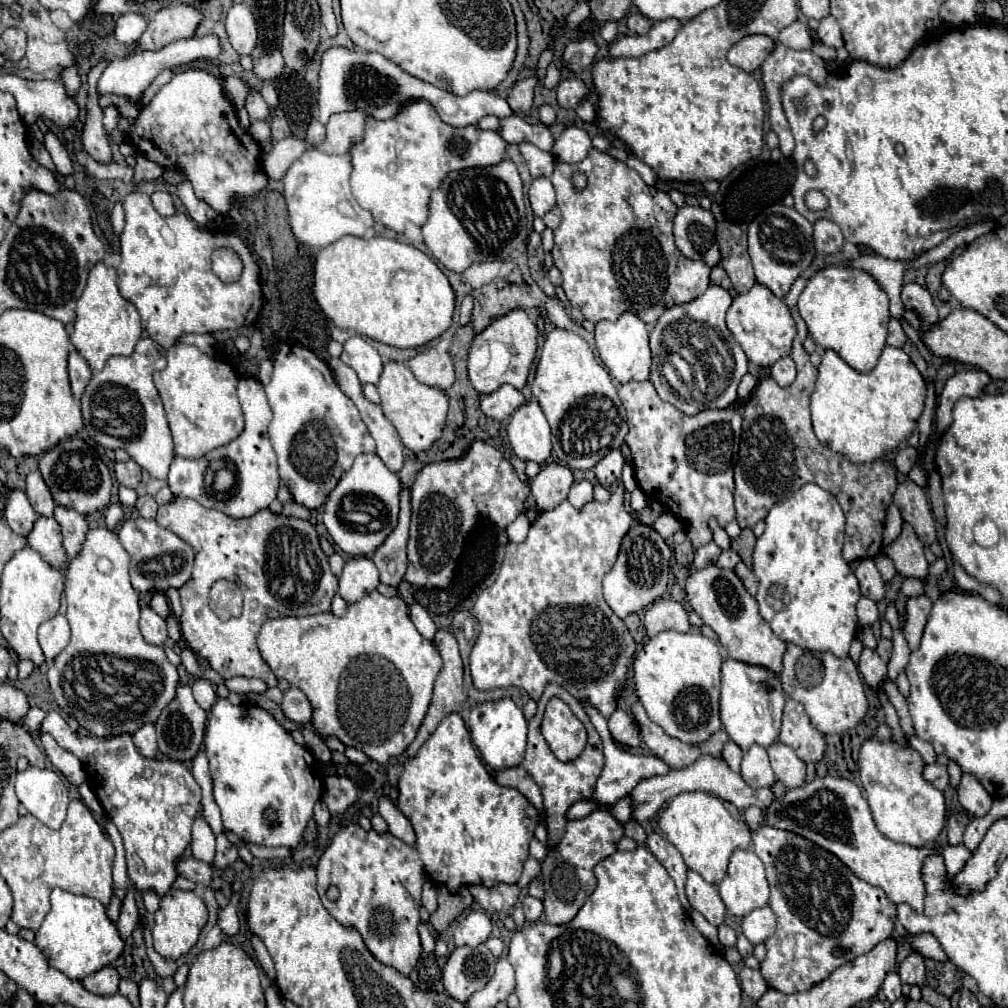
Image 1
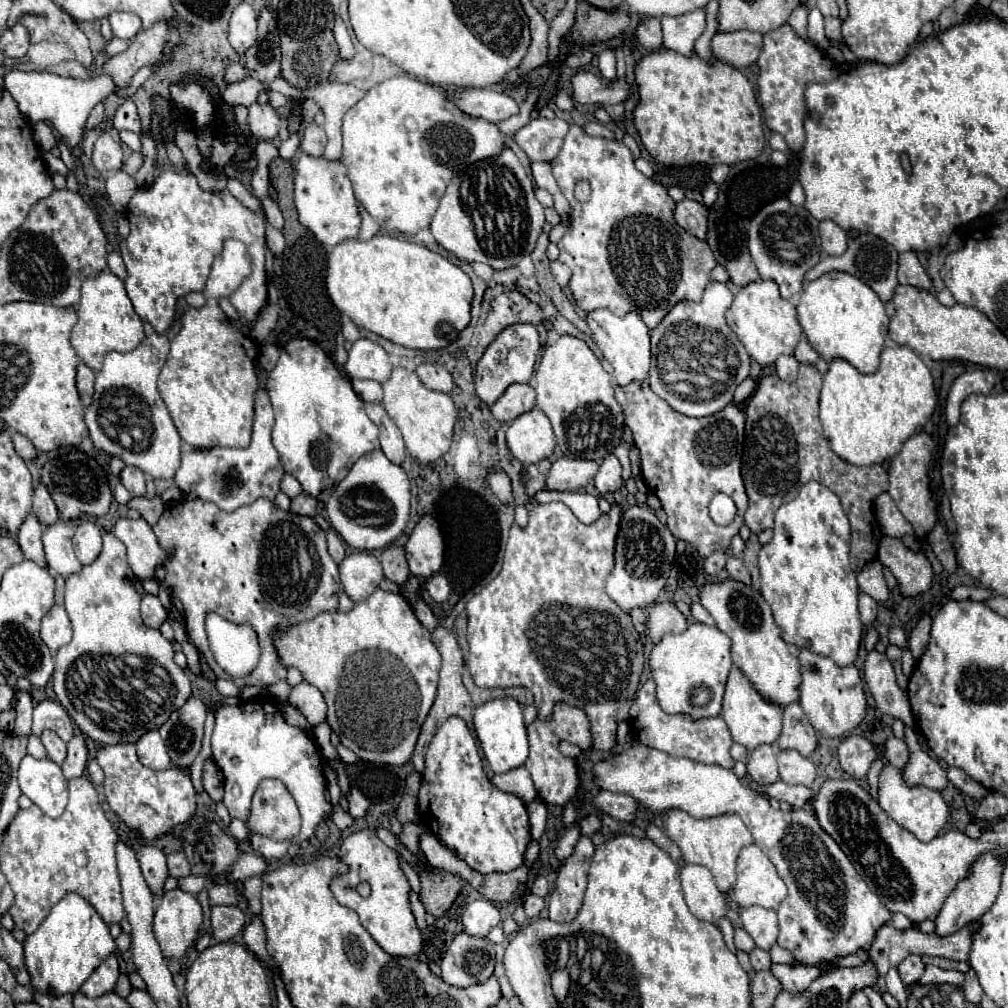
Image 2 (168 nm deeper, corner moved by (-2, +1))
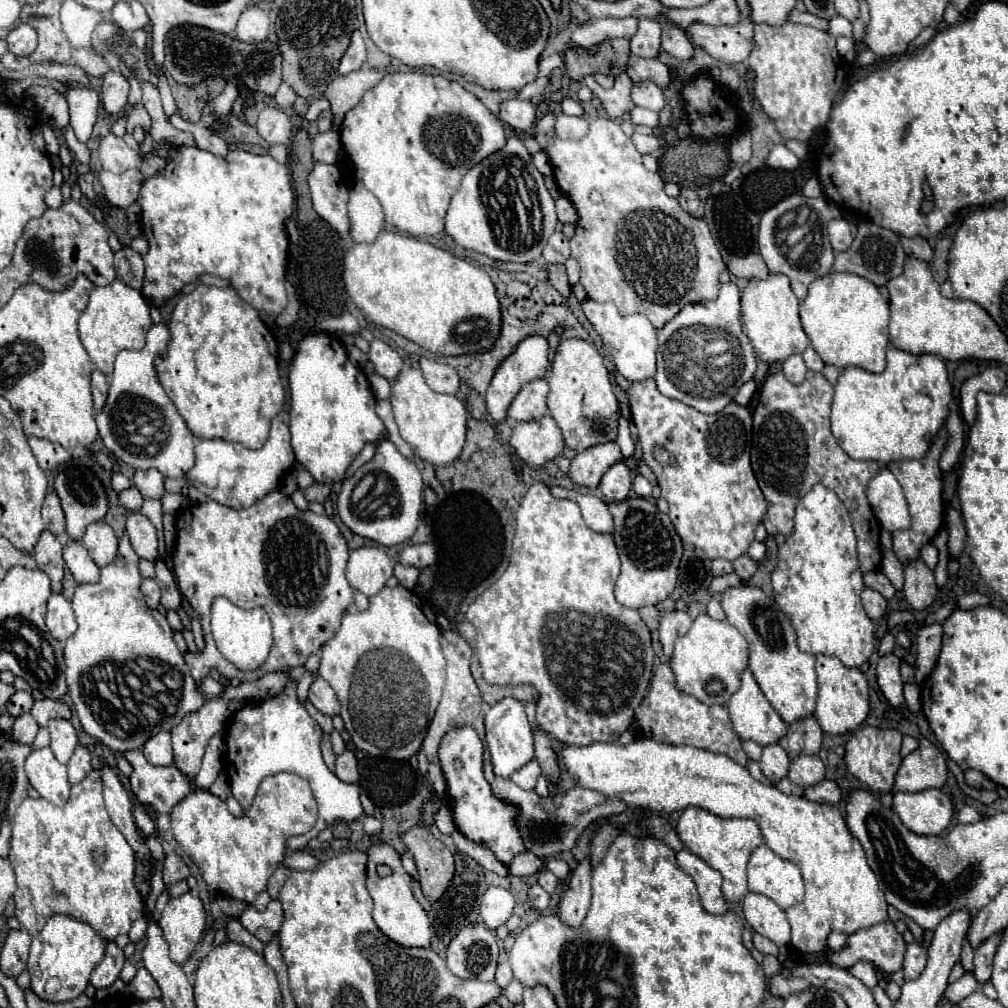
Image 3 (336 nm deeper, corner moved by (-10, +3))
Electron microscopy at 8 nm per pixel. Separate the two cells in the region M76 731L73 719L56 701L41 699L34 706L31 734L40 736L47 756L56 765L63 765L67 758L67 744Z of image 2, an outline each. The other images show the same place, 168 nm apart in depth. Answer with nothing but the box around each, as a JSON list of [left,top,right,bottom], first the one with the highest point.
[[31,698,76,742],[40,730,67,765]]

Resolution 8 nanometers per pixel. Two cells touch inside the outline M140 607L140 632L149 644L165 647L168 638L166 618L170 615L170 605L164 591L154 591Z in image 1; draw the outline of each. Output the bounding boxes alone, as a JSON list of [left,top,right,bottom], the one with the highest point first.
[[146,591,170,619],[140,603,168,647]]

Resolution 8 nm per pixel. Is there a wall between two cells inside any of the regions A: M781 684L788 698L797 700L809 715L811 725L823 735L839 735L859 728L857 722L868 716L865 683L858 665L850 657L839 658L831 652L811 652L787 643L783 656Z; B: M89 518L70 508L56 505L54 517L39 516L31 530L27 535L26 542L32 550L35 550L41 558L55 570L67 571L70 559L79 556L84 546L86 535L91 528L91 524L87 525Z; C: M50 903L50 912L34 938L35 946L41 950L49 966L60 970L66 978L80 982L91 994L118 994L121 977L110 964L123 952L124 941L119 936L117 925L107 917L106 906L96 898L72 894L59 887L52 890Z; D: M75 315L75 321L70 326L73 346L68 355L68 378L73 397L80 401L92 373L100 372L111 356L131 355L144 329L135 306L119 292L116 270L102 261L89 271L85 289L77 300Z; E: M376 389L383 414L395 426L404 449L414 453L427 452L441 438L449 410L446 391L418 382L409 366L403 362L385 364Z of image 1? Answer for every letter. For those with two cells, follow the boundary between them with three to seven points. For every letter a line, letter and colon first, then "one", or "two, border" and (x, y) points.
A: one
B: two, border (54, 516), (60, 525), (62, 545), (69, 559)
C: two, border (109, 965), (107, 964), (89, 973), (80, 982)
D: two, border (72, 347), (76, 349), (92, 372)
E: one

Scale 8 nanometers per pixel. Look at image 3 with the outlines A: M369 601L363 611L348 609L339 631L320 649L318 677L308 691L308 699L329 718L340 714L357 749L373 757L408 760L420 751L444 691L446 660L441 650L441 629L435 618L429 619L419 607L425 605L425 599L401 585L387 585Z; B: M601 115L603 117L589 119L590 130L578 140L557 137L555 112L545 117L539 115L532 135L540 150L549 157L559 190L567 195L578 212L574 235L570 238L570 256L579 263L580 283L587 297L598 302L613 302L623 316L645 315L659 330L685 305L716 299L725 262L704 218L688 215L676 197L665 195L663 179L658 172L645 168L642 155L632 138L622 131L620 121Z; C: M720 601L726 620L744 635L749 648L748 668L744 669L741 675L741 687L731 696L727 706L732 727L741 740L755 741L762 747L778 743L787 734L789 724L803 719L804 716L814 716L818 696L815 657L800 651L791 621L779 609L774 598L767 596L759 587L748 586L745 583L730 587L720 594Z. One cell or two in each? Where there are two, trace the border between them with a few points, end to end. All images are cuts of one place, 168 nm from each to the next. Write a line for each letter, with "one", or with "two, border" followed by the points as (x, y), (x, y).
A: two, border (318, 676), (334, 690), (338, 699), (340, 713)
B: one
C: two, border (748, 668), (770, 705), (788, 725)

